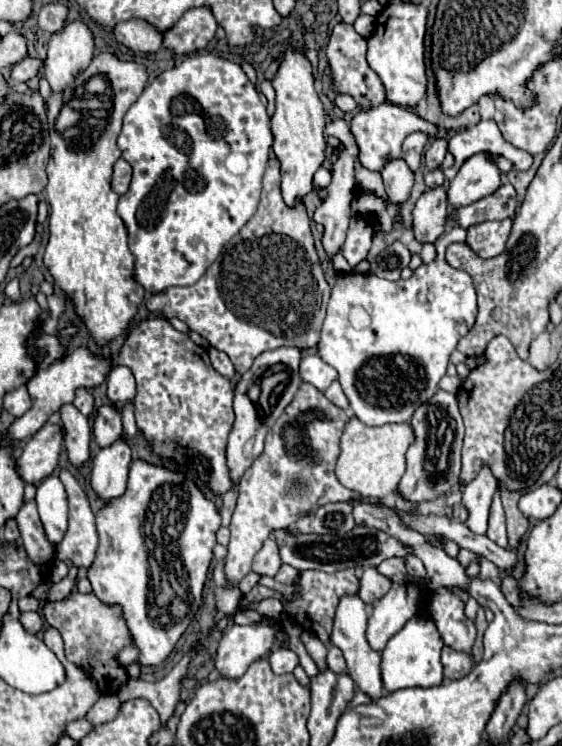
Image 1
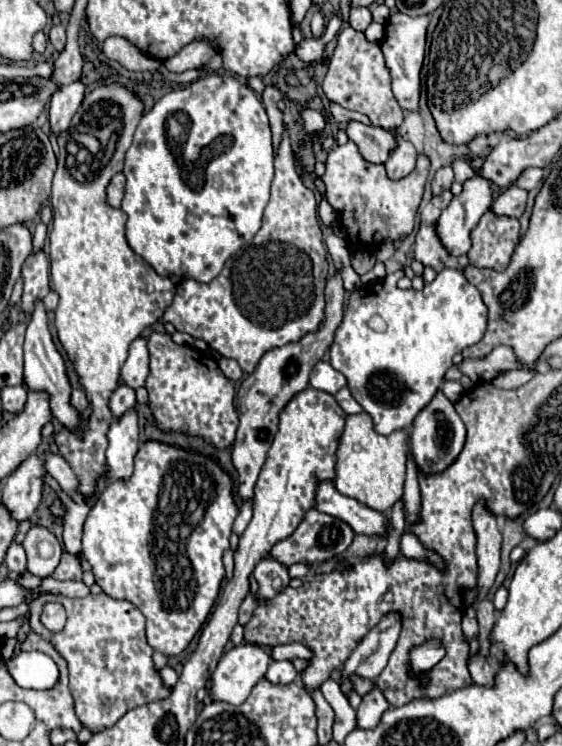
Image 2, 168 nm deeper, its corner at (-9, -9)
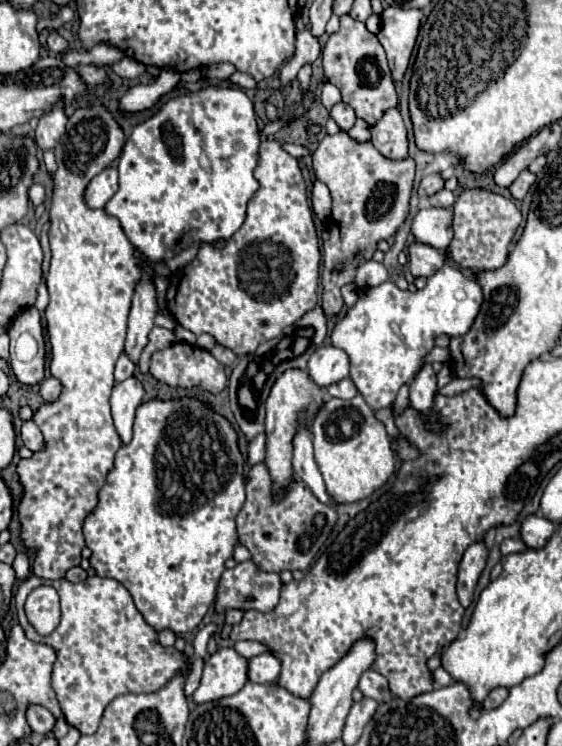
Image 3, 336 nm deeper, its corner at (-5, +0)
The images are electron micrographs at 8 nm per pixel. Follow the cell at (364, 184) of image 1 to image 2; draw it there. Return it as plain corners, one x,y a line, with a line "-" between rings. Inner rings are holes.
353,141
339,145
329,151
325,161
325,175
321,177
327,187
327,201
331,201
333,209
339,213
341,223
347,231
347,241
355,251
375,251
377,243
391,239
401,241
415,227
415,213
423,195
423,185
427,179
427,157
419,155
417,167
399,181
387,177
385,167
379,163
369,163
359,153
-
389,203
389,205
387,205
-
375,217
377,217
377,235
375,235

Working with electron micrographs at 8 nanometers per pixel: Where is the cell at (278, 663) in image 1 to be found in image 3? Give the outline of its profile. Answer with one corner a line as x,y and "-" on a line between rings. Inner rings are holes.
259,654
249,660
249,680
259,684
275,682
281,674
281,662
273,654

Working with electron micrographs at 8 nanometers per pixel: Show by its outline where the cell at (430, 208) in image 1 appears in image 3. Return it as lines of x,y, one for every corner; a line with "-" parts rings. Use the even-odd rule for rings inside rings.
413,242
409,246
409,270
413,276
431,276
449,260
447,252
441,252
429,244

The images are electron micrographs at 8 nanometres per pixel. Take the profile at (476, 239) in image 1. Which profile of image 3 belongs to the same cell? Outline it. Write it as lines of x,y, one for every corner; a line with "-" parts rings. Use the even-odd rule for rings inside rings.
465,190
453,204
453,240
447,248
449,258
465,270
497,270
507,262
509,242
521,224
521,212
513,200
487,190

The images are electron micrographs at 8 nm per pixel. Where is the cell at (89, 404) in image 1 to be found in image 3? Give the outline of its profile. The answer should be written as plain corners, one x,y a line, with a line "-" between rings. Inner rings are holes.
49,376
43,384
41,384
41,396
47,400
47,402
55,402
59,398
63,390
63,384
55,378
55,376

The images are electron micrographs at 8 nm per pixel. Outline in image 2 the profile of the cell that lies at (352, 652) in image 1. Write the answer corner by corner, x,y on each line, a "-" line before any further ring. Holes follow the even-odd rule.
375,687
371,693
367,693
367,695
363,697
363,701
361,701
359,709
357,709
357,727
361,727
361,729
373,729
373,727
379,723
383,711
385,711
387,707
389,707
387,699
385,699
383,693

